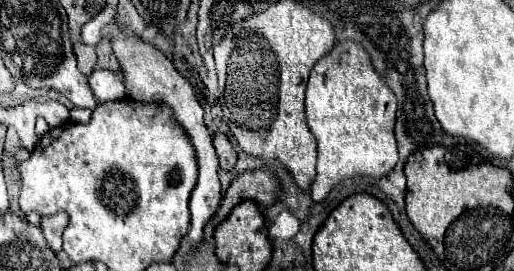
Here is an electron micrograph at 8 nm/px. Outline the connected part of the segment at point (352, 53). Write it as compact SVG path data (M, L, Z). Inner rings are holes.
M353 40L335 42L329 54L325 54L311 70L309 82L307 82L307 96L305 96L305 112L307 112L307 124L317 140L317 176L311 184L311 198L315 202L321 202L333 186L343 182L345 178L357 176L357 174L369 174L375 178L387 176L395 164L397 164L397 142L395 142L395 110L397 100L393 90L385 84L383 78L379 78L377 70L371 64L371 58L367 50Z

